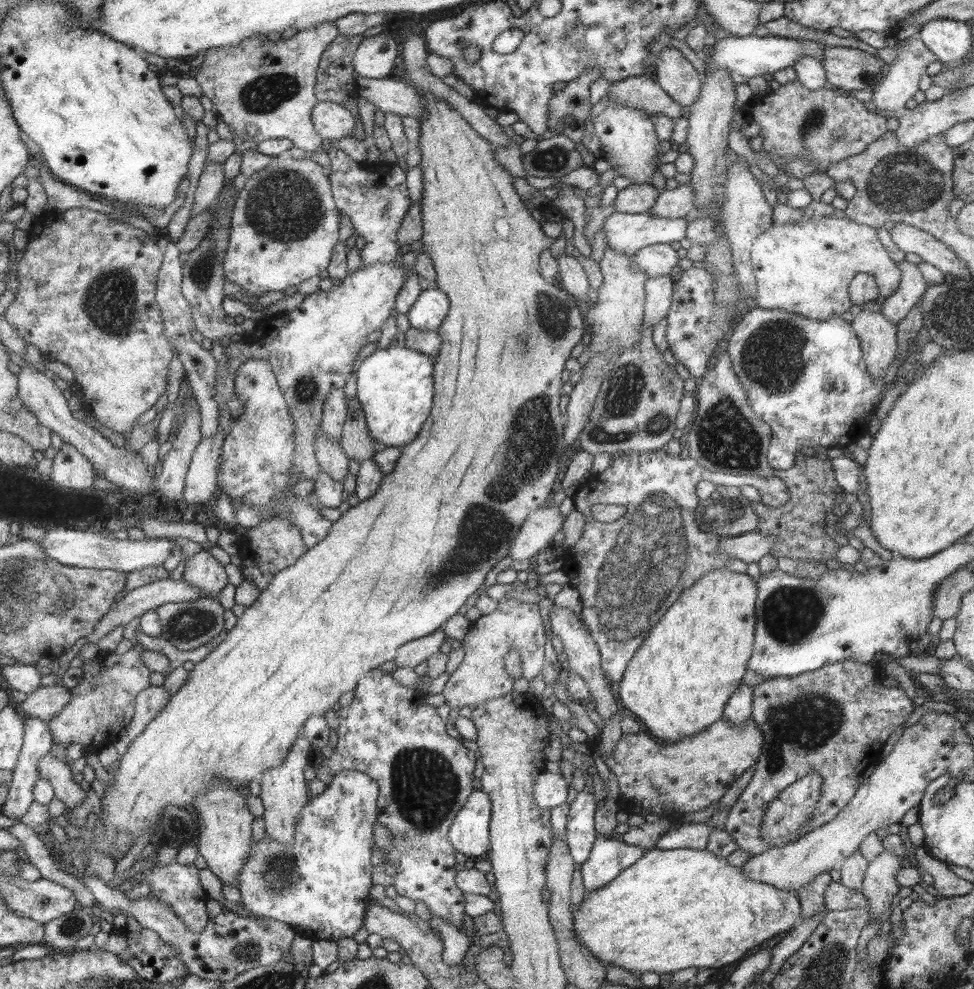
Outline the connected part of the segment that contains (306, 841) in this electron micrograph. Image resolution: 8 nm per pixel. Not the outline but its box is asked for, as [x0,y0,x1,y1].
[236,770,379,941]

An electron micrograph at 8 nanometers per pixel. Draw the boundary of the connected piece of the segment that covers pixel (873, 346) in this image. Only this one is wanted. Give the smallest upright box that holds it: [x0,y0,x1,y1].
[851,311,899,380]

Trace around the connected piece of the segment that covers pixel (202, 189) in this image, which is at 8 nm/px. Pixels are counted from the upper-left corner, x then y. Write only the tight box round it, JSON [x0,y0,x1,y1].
[191,163,227,218]

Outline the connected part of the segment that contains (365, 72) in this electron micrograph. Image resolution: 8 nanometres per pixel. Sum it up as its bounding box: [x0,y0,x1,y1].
[352,33,400,78]

